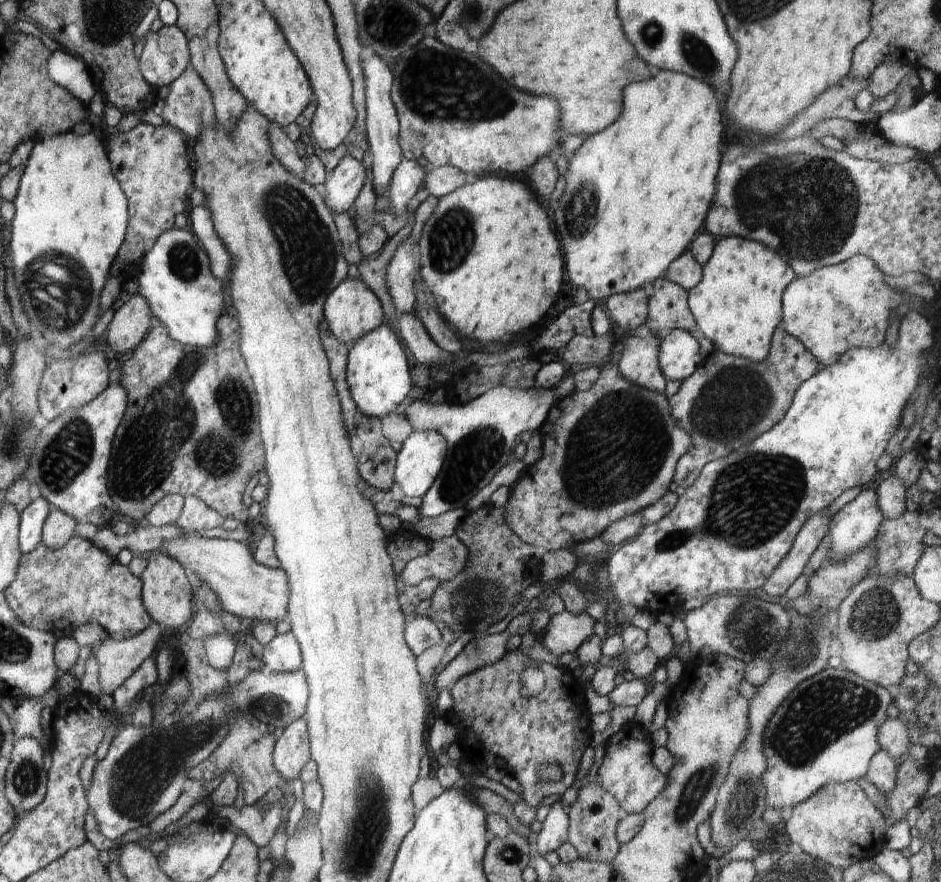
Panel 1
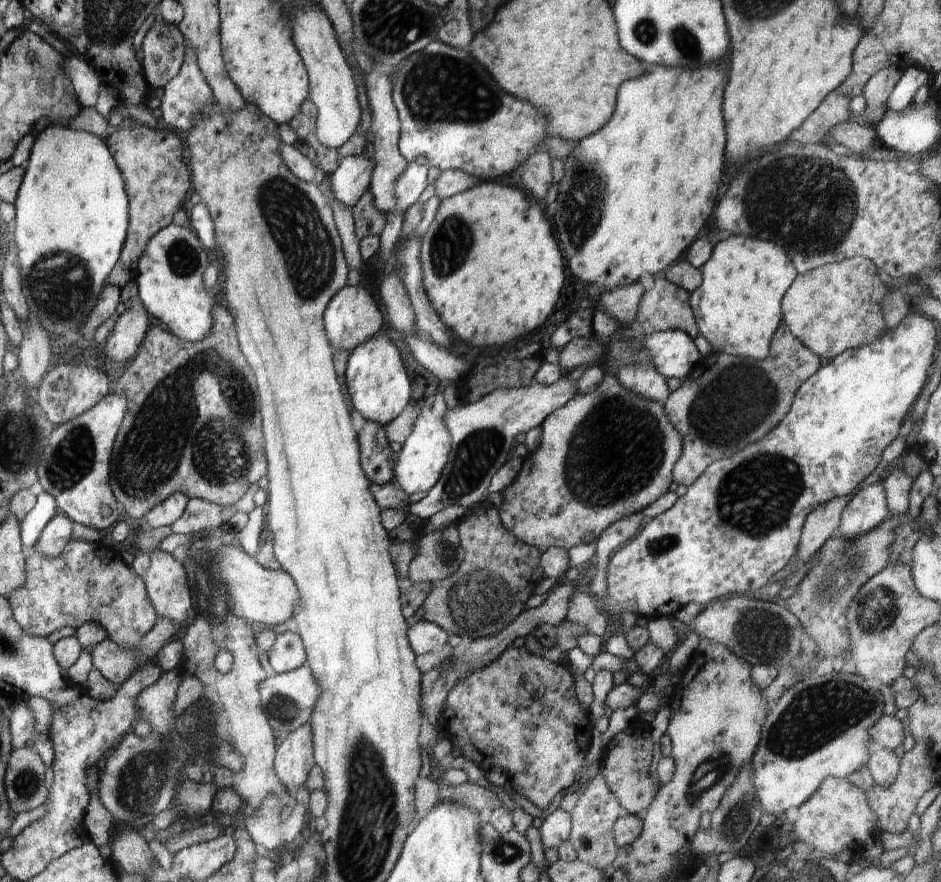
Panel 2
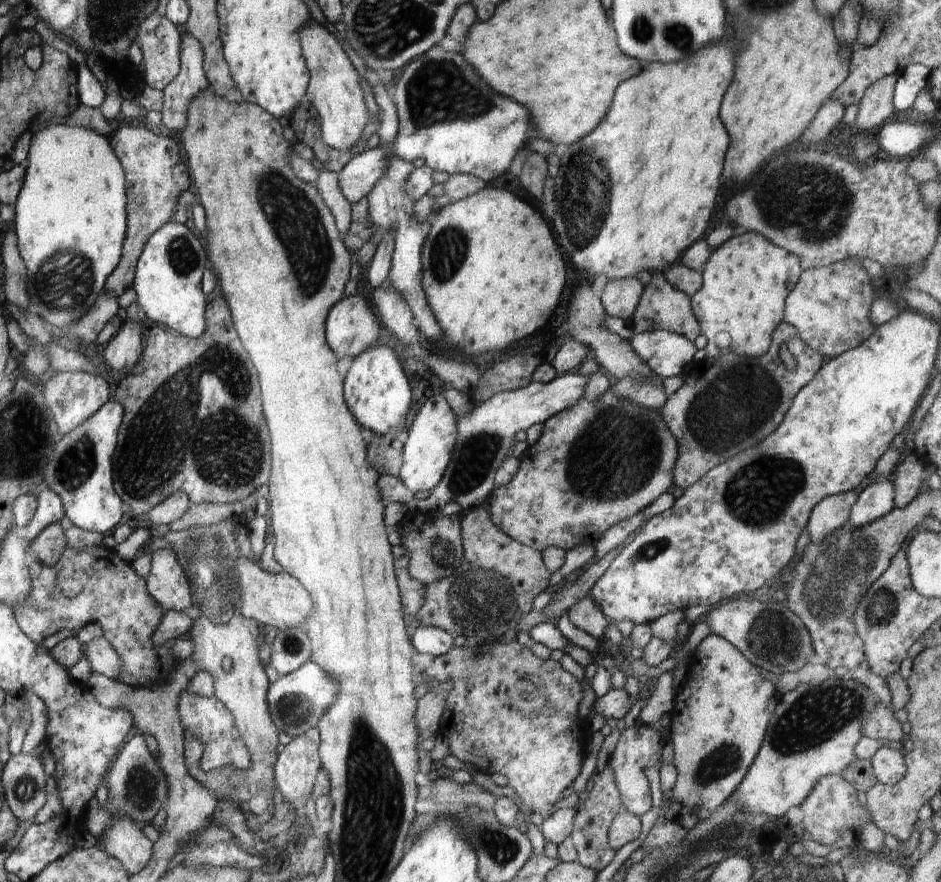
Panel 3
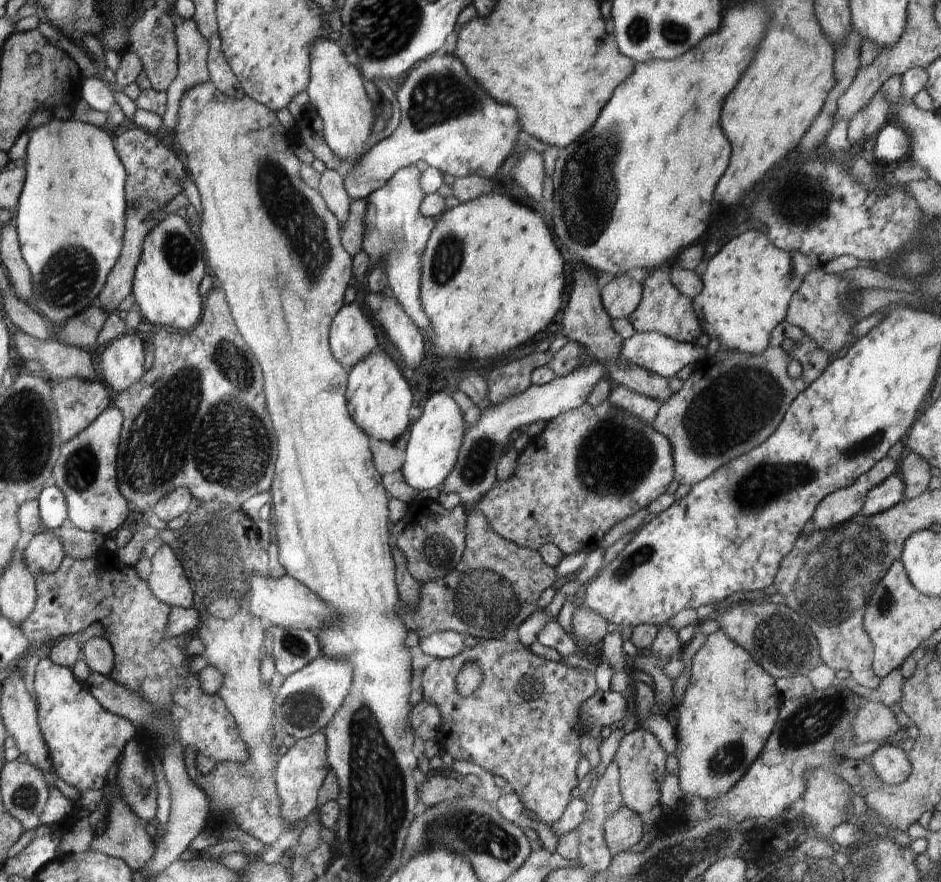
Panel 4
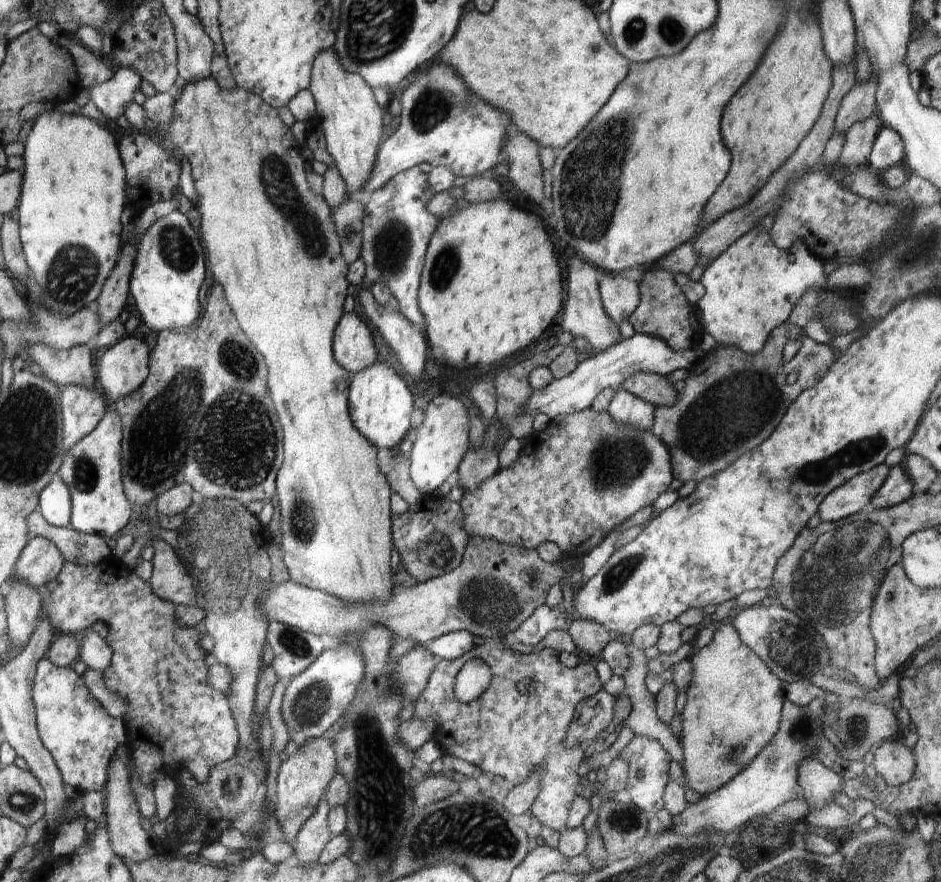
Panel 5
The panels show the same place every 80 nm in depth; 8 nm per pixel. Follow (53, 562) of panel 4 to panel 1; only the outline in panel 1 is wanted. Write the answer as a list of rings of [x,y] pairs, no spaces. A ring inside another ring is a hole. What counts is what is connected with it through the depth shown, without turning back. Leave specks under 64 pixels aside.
[[[51,508],[44,522],[41,542],[52,549],[62,548],[74,537],[76,520],[64,510]]]

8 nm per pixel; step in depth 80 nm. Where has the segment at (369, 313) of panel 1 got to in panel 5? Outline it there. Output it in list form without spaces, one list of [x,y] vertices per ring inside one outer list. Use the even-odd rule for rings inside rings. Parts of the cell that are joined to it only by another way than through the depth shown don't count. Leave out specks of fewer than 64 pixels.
[[[344,313],[335,330],[335,357],[339,365],[350,373],[350,378],[376,363],[376,346],[364,320],[356,313]]]

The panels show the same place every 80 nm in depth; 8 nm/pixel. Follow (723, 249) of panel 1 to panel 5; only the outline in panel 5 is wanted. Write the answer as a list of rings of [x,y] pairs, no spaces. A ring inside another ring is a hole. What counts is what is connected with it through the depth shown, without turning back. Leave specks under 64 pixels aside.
[[[756,225],[756,228],[742,235],[706,267],[699,280],[705,288],[705,293],[695,306],[696,313],[705,332],[715,338],[717,346],[736,347],[752,354],[760,352],[771,332],[780,324],[788,322],[793,306],[804,293],[811,287],[826,288],[828,275],[824,266],[827,263],[828,261],[810,254],[804,243],[796,243],[786,250],[780,250],[772,242],[763,225]],[[790,254],[794,256],[794,260],[789,259]]]

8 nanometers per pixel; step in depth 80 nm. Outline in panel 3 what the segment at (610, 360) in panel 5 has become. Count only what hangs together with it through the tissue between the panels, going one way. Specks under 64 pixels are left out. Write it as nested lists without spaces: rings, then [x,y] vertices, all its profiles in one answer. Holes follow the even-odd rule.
[[[666,329],[632,334],[628,341],[660,380],[684,375],[686,366],[701,356],[691,340]],[[578,371],[558,375],[546,384],[532,380],[528,386],[495,393],[470,414],[458,418],[456,444],[442,480],[432,489],[428,499],[412,499],[406,505],[408,510],[434,512],[449,502],[457,502],[464,513],[472,507],[486,505],[495,488],[495,472],[508,454],[512,453],[511,448],[516,441],[514,434],[526,431],[535,424],[543,424],[558,412],[573,407],[583,396],[589,380],[590,376],[584,376]]]

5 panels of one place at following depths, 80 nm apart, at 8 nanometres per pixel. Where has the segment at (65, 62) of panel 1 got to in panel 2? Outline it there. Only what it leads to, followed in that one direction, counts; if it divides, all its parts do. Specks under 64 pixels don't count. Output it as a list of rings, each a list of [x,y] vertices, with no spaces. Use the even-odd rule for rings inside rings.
[[[76,54],[68,56],[66,60],[64,68],[71,78],[81,106],[94,107],[96,100],[98,100],[101,84],[94,68],[81,57],[76,58]]]

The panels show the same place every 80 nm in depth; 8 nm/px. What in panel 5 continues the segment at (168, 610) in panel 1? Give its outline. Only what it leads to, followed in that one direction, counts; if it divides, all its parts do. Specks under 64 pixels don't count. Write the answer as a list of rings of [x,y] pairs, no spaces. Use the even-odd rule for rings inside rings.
[[[153,538],[151,543],[154,547],[151,561],[153,571],[148,581],[154,593],[176,606],[198,604],[194,594],[194,580],[190,580],[190,572],[180,564],[175,549],[160,538]]]

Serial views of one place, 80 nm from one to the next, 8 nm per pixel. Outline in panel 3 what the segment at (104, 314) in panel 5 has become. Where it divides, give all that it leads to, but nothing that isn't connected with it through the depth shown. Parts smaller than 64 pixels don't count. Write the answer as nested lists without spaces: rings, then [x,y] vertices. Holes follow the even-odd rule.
[[[122,125],[111,137],[116,154],[120,154],[120,162],[124,162],[124,170],[128,170],[128,182],[132,182],[132,210],[128,210],[128,214],[132,214],[132,222],[127,222],[128,242],[124,242],[124,262],[119,262],[118,268],[108,277],[106,290],[119,300],[134,280],[134,268],[137,268],[136,262],[143,254],[142,248],[146,248],[152,235],[170,221],[178,196],[190,188],[190,176],[186,162],[180,158],[178,144],[169,137],[156,136],[144,126],[142,132],[140,126],[138,130],[132,130],[129,125]]]

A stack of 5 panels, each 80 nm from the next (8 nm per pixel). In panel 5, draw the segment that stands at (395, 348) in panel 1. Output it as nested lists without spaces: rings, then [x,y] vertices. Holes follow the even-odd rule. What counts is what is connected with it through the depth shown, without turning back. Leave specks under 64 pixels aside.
[[[374,363],[357,372],[348,387],[348,410],[352,424],[375,447],[398,449],[406,432],[410,430],[410,422],[414,398],[393,368],[385,364]]]

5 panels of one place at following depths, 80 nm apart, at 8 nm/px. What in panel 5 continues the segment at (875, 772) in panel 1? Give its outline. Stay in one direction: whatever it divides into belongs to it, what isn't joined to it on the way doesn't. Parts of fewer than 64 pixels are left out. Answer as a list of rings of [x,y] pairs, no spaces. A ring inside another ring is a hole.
[[[884,741],[874,754],[874,766],[888,787],[906,784],[916,768],[913,749],[901,741]]]

